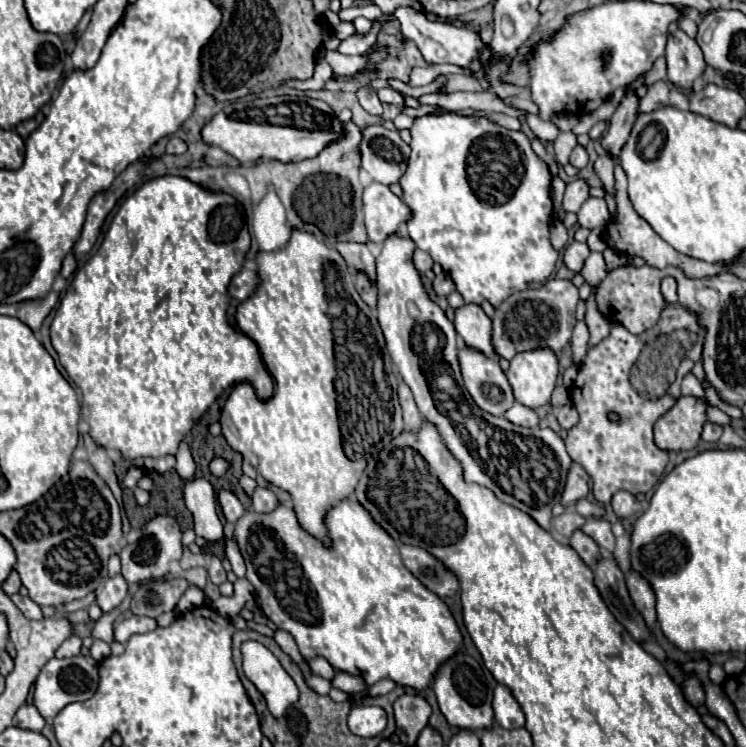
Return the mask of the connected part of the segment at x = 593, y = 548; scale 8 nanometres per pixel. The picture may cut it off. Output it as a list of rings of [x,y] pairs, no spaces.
[[[582,530],[572,532],[572,536],[570,536],[570,546],[578,552],[578,556],[580,556],[588,566],[592,566],[592,564],[600,558],[600,550],[598,550],[596,542],[594,542],[590,536],[586,536]]]

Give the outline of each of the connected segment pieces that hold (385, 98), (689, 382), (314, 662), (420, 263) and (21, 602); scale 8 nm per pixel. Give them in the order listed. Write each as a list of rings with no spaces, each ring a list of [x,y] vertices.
[[[382,88],[382,92],[378,92],[378,98],[382,102],[388,102],[388,104],[404,106],[404,96],[398,90],[392,90],[392,88]]]
[[[688,372],[688,376],[684,376],[684,380],[682,380],[682,394],[684,396],[696,396],[696,398],[704,398],[704,390],[702,390],[702,384],[700,384],[700,380],[692,374],[692,372]]]
[[[322,657],[309,660],[308,665],[310,666],[310,670],[314,670],[314,675],[321,676],[327,680],[331,680],[335,674],[329,662]]]
[[[416,250],[416,252],[414,252],[414,264],[416,264],[416,268],[424,274],[426,270],[430,270],[430,268],[432,268],[432,258],[428,256],[428,252]]]
[[[12,594],[12,602],[18,606],[18,610],[30,618],[30,620],[40,620],[42,618],[42,610],[40,606],[30,598],[30,596],[20,596],[20,594]]]

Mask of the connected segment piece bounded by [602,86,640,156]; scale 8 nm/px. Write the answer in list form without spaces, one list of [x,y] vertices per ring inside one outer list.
[[[626,86],[626,88],[628,88],[628,92],[622,96],[622,100],[620,100],[610,124],[608,124],[608,132],[602,138],[602,146],[606,148],[608,154],[614,154],[614,156],[626,144],[628,134],[632,130],[632,124],[634,124],[634,120],[638,116],[640,98],[636,96],[636,92],[630,86]]]

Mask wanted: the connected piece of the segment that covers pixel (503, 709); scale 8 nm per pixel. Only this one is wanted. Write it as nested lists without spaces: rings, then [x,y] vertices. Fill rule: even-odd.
[[[498,684],[494,688],[492,708],[494,708],[494,720],[502,728],[522,728],[524,726],[524,712],[506,686]]]

